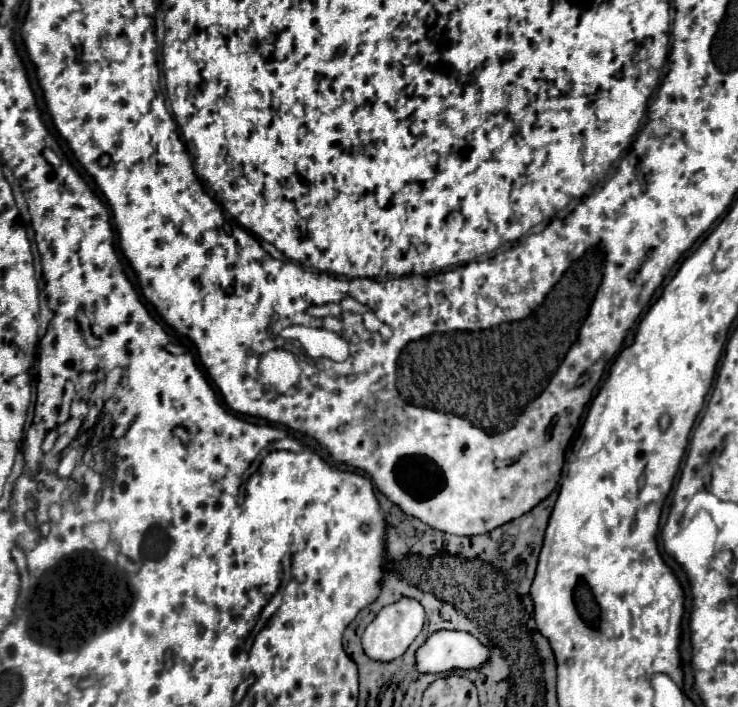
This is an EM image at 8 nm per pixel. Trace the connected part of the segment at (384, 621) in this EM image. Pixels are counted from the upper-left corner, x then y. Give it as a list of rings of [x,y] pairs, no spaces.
[[[401,598],[395,604],[381,608],[381,612],[363,632],[363,652],[371,660],[379,660],[379,662],[391,662],[399,658],[409,648],[409,644],[415,640],[415,636],[421,632],[423,620],[425,620],[425,610],[413,598]]]

